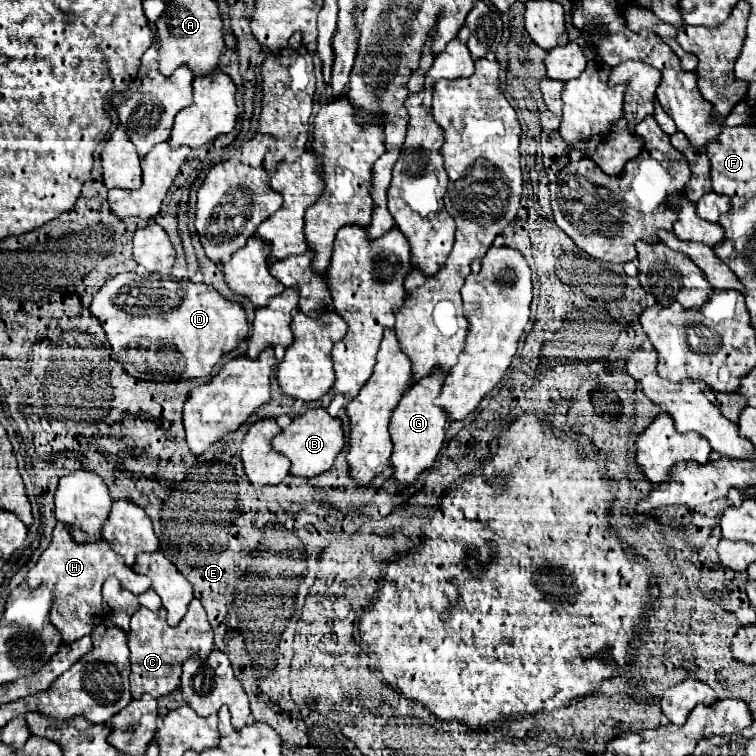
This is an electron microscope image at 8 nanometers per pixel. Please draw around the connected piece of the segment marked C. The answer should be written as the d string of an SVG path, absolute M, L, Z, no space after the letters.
M194 598L188 606L186 616L176 628L166 624L164 608L158 612L152 612L140 606L130 620L128 646L130 646L130 664L132 664L132 674L130 674L132 698L138 700L142 694L160 698L178 690L182 662L186 658L192 658L192 656L198 656L198 660L208 658L208 652L214 650L214 634L212 634L212 626L206 620L206 612L200 600Z

